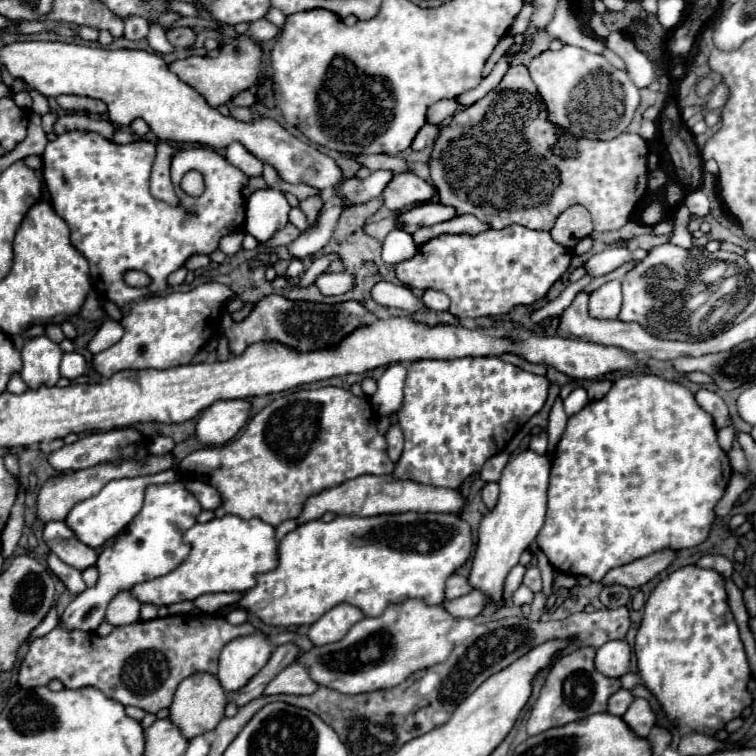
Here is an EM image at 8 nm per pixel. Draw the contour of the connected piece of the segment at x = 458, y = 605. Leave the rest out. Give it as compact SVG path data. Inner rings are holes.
M473 589L471 593L467 593L467 595L459 597L459 599L445 601L443 607L445 607L453 617L461 619L461 617L477 617L477 615L485 609L485 605L489 605L489 603L493 603L493 599L485 597L483 591L479 591L479 589Z

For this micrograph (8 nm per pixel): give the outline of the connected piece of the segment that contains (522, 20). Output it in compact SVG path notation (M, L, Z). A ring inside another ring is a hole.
M525 3L525 5L523 5L523 9L521 9L521 13L517 15L515 23L511 25L509 33L511 33L511 35L523 33L523 31L527 29L527 25L529 25L529 17L531 17L531 13L533 13L533 5L531 5L531 3Z

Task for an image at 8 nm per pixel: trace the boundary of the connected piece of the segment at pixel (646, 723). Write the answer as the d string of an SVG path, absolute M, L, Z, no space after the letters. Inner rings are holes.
M635 699L627 709L627 713L623 715L623 719L639 737L647 737L657 717L647 699Z

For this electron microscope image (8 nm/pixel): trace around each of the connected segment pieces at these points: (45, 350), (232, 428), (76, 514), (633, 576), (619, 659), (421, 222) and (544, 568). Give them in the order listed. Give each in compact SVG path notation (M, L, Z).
M31 337L23 347L23 369L21 377L27 387L37 389L39 385L55 385L59 381L59 363L63 351L49 337Z
M223 399L207 407L197 421L197 439L205 445L225 445L249 419L247 399Z
M169 469L169 471L157 473L157 475L125 477L125 479L109 481L95 497L75 503L75 507L71 507L71 511L65 517L65 523L77 535L77 539L81 543L85 543L89 547L101 547L109 539L117 537L125 529L125 525L141 511L141 507L143 507L143 493L145 493L147 485L153 485L153 483L173 483L177 479L179 479L177 471Z
M659 551L659 553L653 553L649 557L643 557L643 559L637 559L633 563L627 563L623 567L617 567L617 569L611 569L605 579L603 579L603 585L613 585L613 583L619 583L619 585L625 585L625 587L641 587L643 583L647 583L649 579L653 579L657 573L661 573L675 557L675 551Z
M625 639L605 643L597 649L595 667L607 677L621 677L629 671L631 665L631 647Z
M423 203L417 205L405 213L401 213L395 221L397 229L403 229L407 233L415 233L421 227L429 227L447 219L455 217L455 209L453 207L445 207L441 203Z
M537 551L537 561L539 561L539 571L541 571L541 575L543 575L543 593L551 593L551 581L553 581L553 567L551 567L551 563L549 563L549 559L541 553L541 551Z

